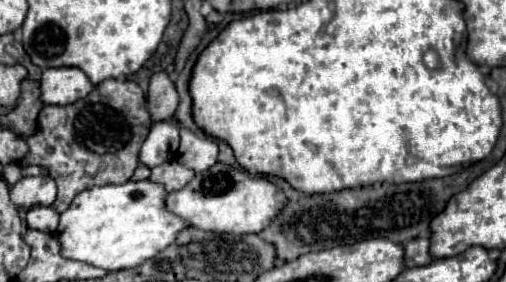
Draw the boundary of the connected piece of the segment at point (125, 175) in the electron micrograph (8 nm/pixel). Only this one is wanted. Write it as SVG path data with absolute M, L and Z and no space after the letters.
M105 80L97 84L85 98L69 104L69 106L43 106L37 118L37 134L29 138L21 136L29 146L29 158L19 162L19 166L43 166L49 176L57 182L57 198L53 202L53 210L59 214L65 212L75 198L75 194L103 184L125 184L135 168L139 166L139 150L145 142L151 128L151 118L145 108L145 94L137 82L131 80Z

